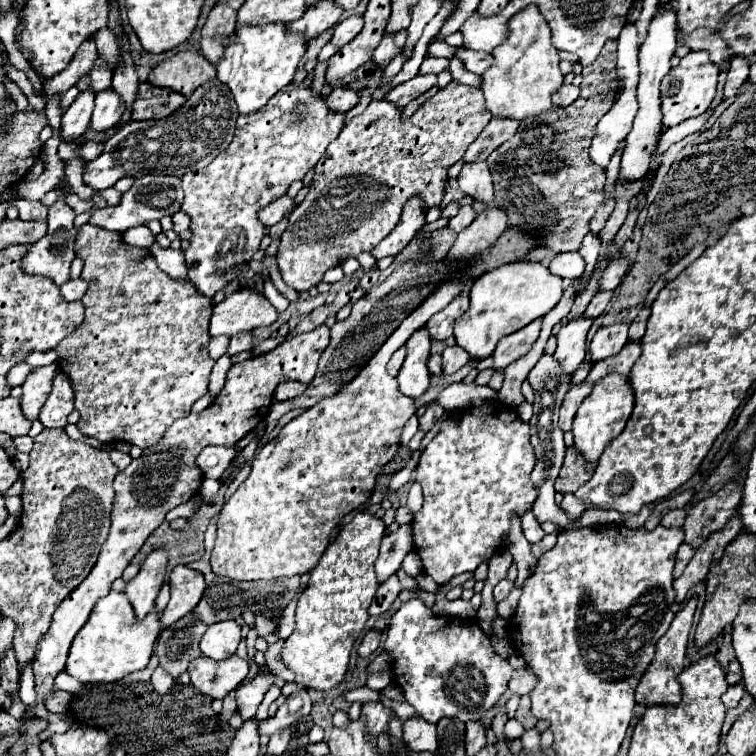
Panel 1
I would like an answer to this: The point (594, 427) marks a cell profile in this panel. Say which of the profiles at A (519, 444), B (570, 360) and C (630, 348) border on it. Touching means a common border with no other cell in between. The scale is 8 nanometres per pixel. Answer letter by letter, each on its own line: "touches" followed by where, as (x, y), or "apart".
A: apart
B: apart
C: touches (610, 374)

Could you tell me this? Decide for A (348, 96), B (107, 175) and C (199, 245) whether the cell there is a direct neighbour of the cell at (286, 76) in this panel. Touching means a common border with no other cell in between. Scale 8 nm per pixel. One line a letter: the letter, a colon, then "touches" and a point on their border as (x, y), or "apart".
A: apart
B: touches (231, 94)
C: touches (267, 101)

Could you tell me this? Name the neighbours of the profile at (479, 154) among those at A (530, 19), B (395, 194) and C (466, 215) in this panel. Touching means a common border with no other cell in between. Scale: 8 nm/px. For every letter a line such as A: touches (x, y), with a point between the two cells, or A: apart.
A: touches (506, 117)
B: touches (476, 138)
C: apart

